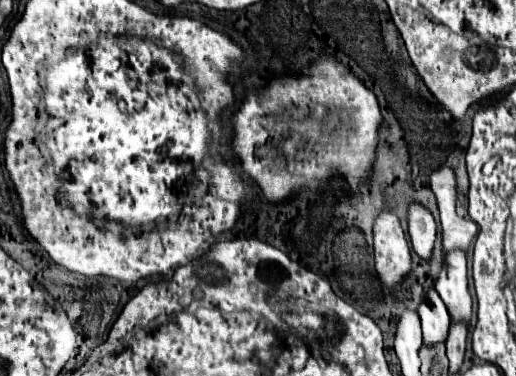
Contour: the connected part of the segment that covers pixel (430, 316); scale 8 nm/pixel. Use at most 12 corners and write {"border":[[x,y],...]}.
{"border":[[436,290],[418,308],[424,344],[444,344],[450,316]]}

